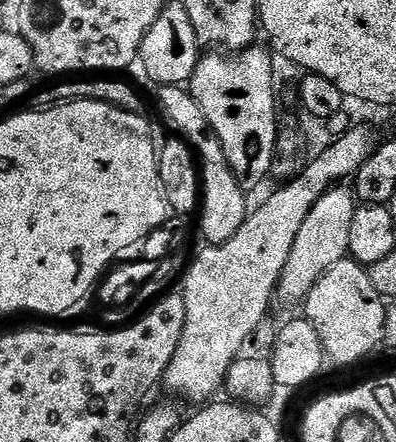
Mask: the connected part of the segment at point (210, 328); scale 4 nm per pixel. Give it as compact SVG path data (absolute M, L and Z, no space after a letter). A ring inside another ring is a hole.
M366 125L352 127L343 137L334 138L331 146L294 181L280 184L273 195L265 199L265 203L254 206L248 212L245 223L229 239L220 245L208 244L199 254L194 254L193 260L187 266L187 272L181 282L181 296L185 303L185 331L181 331L181 343L177 343L177 351L173 351L173 359L167 368L165 386L171 393L179 397L188 397L191 401L207 403L212 400L215 392L224 388L224 381L230 365L244 352L243 344L255 333L255 328L263 321L267 308L271 305L271 296L276 296L279 280L285 271L285 263L289 263L289 251L293 251L293 243L297 239L297 231L301 231L301 223L305 223L305 215L313 211L313 203L321 199L327 190L336 183L354 178L367 158L375 152L374 128Z

